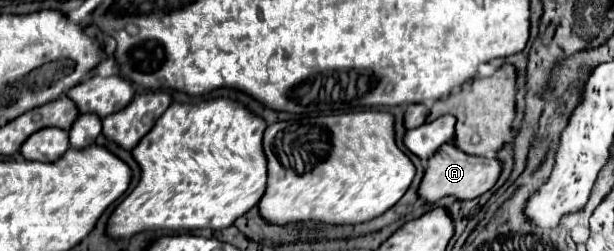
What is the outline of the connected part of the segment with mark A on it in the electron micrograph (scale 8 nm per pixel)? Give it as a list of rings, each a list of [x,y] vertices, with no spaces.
[[[443,145],[443,147],[439,147],[439,151],[431,159],[427,159],[425,173],[419,183],[417,195],[425,203],[435,203],[443,197],[455,197],[457,201],[469,201],[469,199],[475,199],[481,193],[489,191],[495,185],[499,171],[501,171],[501,163],[497,159],[467,155],[459,149],[455,149],[453,145]]]

